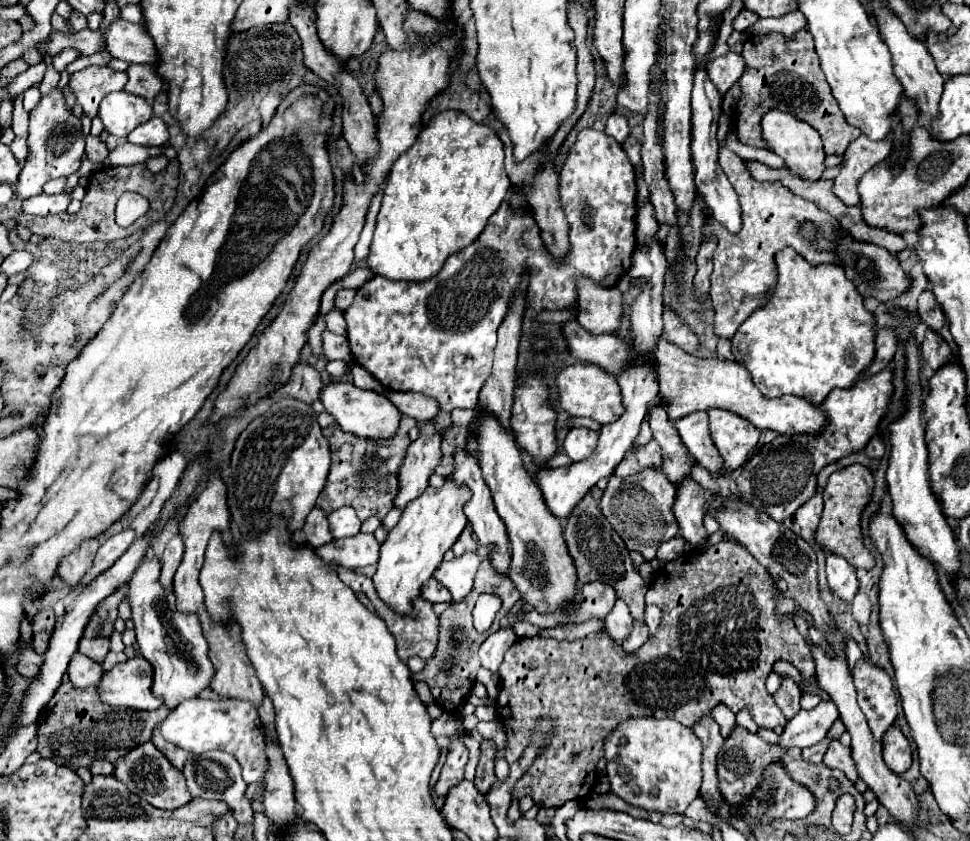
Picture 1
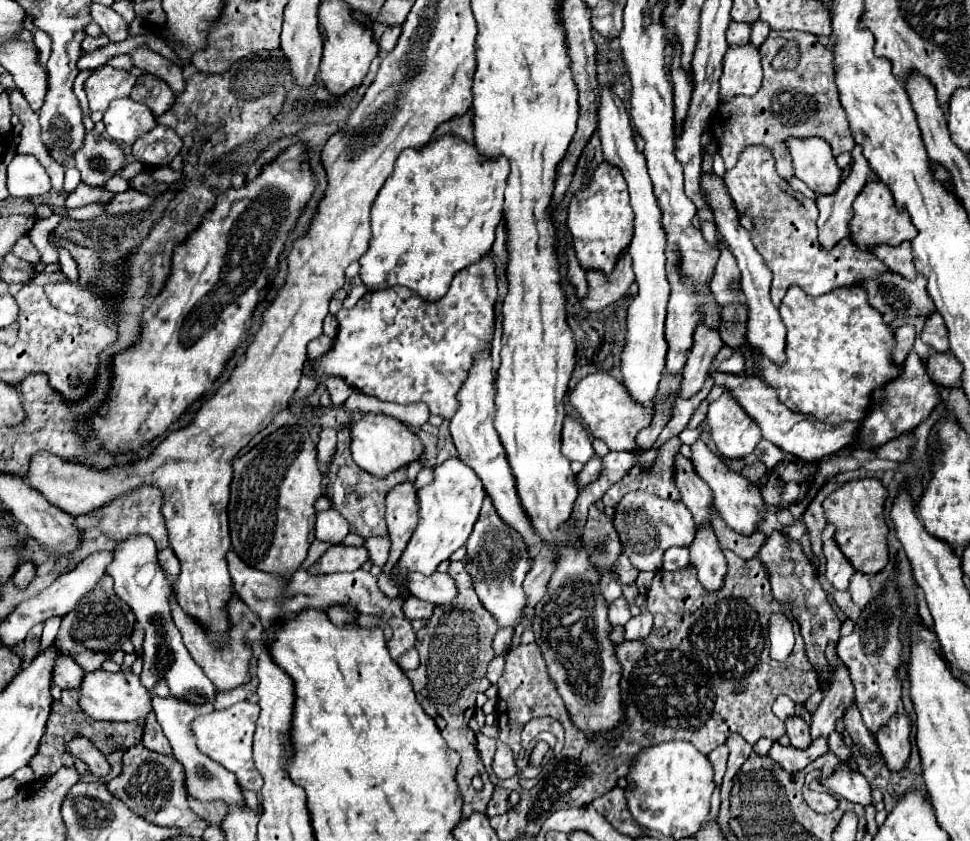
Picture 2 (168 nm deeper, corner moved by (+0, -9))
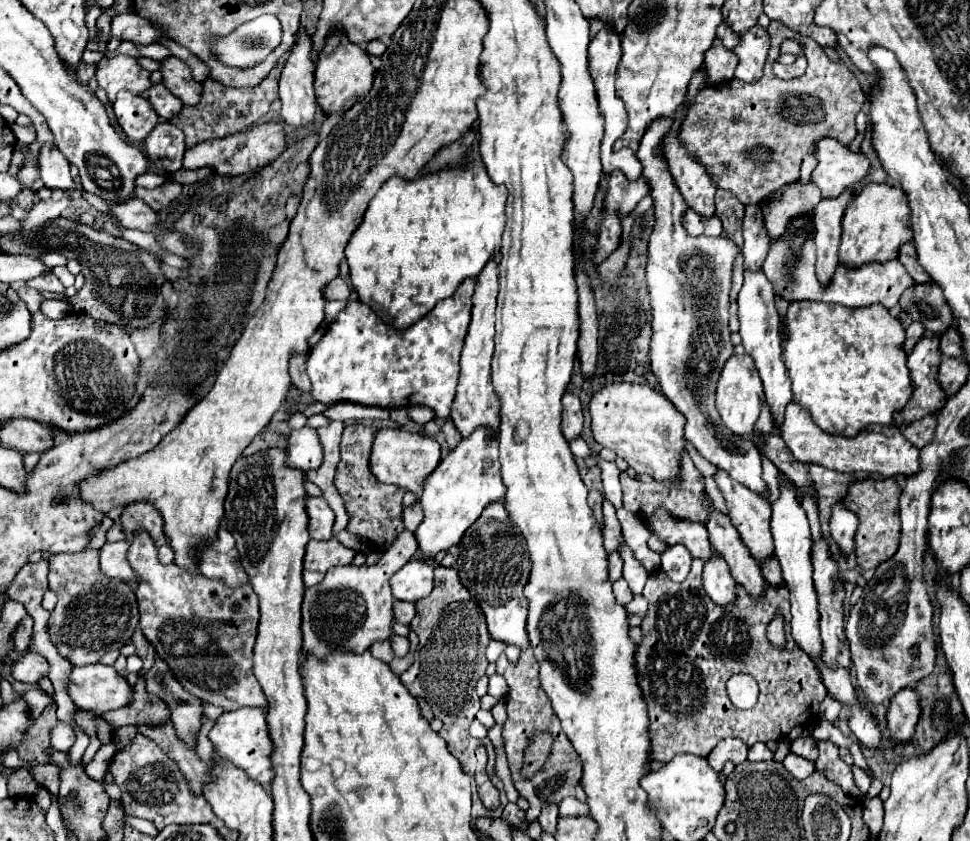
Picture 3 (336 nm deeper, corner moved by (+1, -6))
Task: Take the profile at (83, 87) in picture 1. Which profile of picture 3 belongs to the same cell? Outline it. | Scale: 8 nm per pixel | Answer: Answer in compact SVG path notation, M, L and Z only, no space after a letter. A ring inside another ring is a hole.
M113 56L113 58L103 58L97 64L95 72L99 88L107 92L107 98L113 102L119 90L129 90L135 94L145 92L151 86L149 72L143 70L135 58L131 56Z

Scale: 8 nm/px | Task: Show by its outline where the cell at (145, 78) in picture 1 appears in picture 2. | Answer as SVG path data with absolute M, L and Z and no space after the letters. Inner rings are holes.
M142 75L142 77L138 77L136 87L130 93L130 99L138 101L138 103L144 103L146 107L150 107L150 111L156 117L160 117L172 107L176 97L174 97L172 89L164 81L156 79L152 75Z

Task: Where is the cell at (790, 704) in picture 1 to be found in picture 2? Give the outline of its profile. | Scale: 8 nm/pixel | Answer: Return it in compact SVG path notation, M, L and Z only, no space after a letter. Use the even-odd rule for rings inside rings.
M800 717L786 719L786 733L790 737L790 745L796 749L808 749L812 745L810 727Z

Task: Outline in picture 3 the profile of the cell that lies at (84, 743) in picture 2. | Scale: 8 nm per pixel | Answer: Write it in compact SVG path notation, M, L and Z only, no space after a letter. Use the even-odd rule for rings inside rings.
M59 722L59 724L51 730L51 746L55 746L55 750L59 750L59 752L69 752L69 748L73 746L73 742L75 742L75 732L73 732L67 724Z

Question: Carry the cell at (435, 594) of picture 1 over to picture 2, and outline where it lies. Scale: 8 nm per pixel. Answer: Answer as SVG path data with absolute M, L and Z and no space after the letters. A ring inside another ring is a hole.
M408 597L408 601L404 601L404 605L402 605L402 611L404 611L406 619L410 619L410 621L432 617L432 609L434 609L432 603L420 601L416 597Z

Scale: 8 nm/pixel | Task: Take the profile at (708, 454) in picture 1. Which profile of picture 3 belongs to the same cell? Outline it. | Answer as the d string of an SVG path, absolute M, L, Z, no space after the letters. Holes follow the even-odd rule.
M719 470L713 474L713 480L717 482L717 488L721 490L723 498L725 498L725 504L727 504L727 510L729 510L729 518L733 522L733 526L739 530L741 534L741 540L747 544L751 556L755 560L765 560L773 554L773 538L771 538L771 528L769 528L769 522L771 522L771 504L767 502L767 498L763 498L761 494L755 494L753 490L747 490L743 484L735 482L727 472Z

